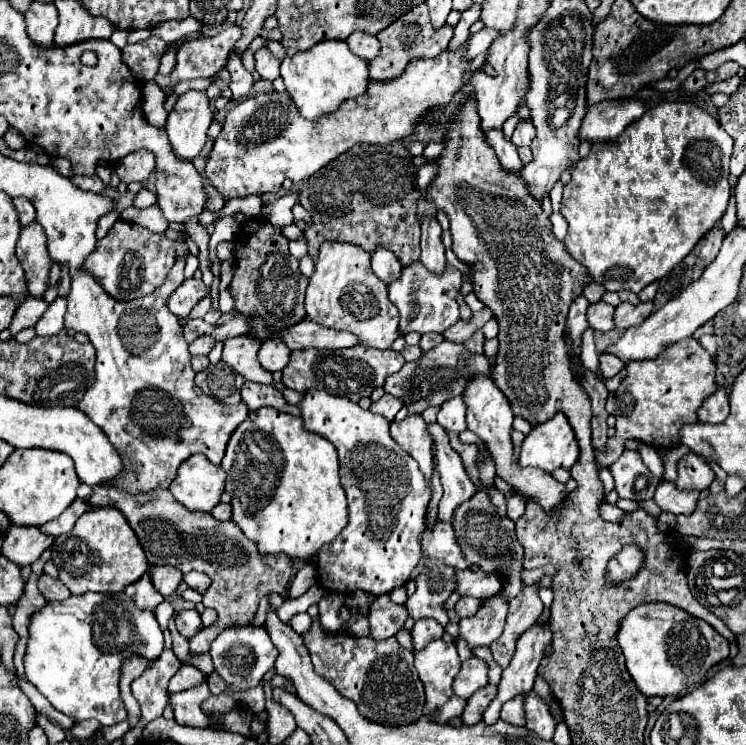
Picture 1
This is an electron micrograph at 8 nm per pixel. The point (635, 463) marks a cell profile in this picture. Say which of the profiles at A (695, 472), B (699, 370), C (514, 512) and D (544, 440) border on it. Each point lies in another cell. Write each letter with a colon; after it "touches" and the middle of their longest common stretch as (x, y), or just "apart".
A: apart
B: touches (617, 458)
C: apart
D: apart

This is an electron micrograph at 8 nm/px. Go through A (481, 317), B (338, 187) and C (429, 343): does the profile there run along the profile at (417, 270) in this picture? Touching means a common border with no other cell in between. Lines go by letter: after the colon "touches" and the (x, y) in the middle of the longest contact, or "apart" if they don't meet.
A: touches (452, 324)
B: touches (411, 264)
C: touches (432, 331)

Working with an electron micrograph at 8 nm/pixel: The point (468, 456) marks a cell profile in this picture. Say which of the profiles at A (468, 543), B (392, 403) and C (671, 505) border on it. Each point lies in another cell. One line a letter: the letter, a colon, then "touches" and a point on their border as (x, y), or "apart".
A: touches (477, 472)
B: apart
C: apart

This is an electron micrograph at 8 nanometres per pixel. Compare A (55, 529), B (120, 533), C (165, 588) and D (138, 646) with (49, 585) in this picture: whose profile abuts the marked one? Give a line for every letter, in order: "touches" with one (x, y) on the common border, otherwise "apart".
A: apart
B: touches (65, 585)
C: apart
D: touches (60, 600)

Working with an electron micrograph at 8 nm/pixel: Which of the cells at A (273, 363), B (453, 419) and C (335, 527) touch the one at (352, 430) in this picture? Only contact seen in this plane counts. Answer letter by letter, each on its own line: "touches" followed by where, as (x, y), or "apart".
A: apart
B: apart
C: touches (339, 478)

